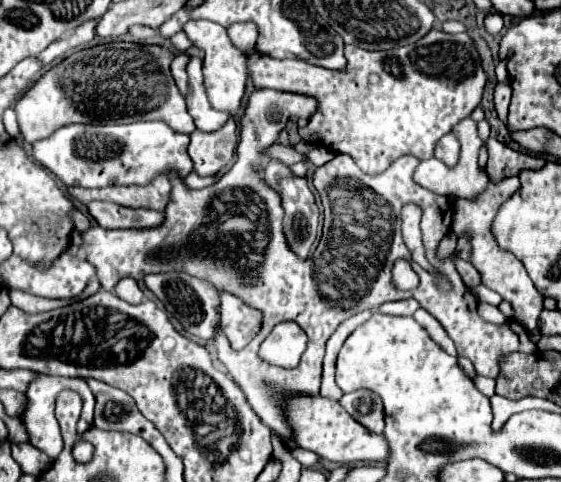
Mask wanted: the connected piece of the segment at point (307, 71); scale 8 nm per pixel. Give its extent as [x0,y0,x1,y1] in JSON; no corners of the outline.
[246,29,486,173]

